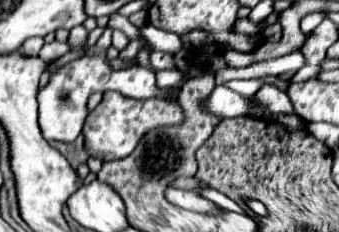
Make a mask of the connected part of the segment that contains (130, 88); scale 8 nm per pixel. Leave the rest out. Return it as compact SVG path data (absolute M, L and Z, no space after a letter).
M109 27L103 32L96 44L87 52L57 70L49 84L39 90L37 100L39 100L39 126L41 132L45 134L45 140L59 140L59 142L73 142L85 124L87 118L87 98L95 92L105 92L105 90L117 90L125 96L145 100L145 98L161 98L161 100L171 100L179 96L179 90L175 88L159 88L156 82L155 72L137 64L126 70L114 70L107 62L107 49L111 46L113 30Z

